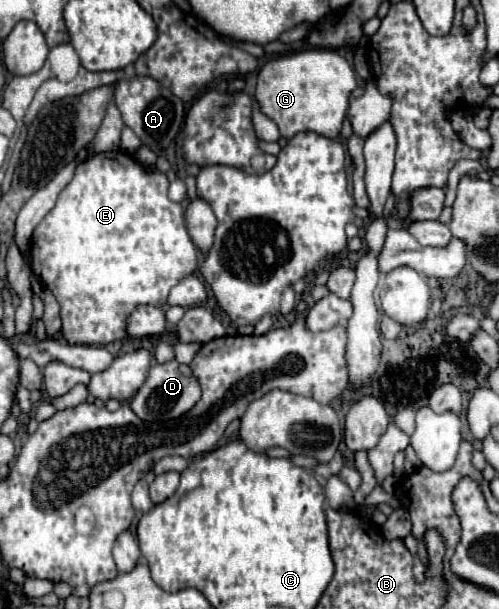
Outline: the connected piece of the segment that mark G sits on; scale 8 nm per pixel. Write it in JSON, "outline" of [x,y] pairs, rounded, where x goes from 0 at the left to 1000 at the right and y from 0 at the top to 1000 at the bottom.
{"outline":[[[603,80],[539,97],[519,123],[511,163],[523,182],[547,195],[571,228],[603,215],[631,215],[659,228],[679,225],[687,192],[699,179],[699,156],[711,146],[711,117],[671,80]]]}

